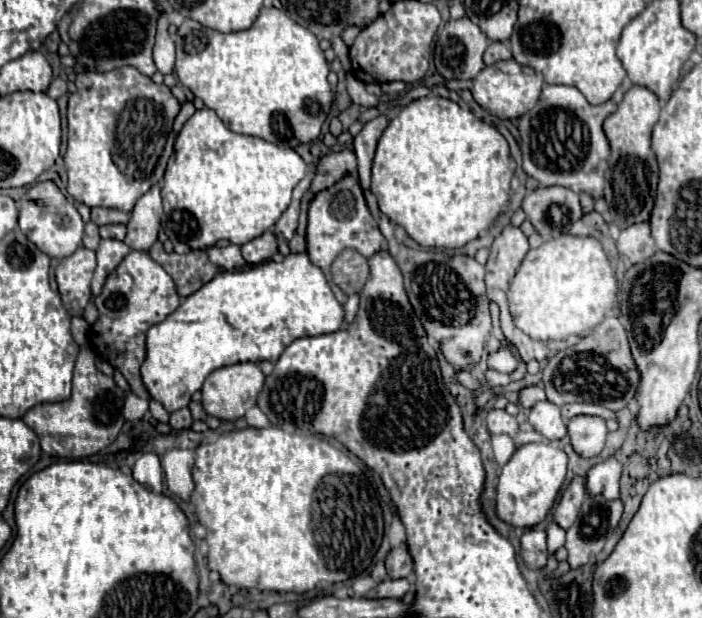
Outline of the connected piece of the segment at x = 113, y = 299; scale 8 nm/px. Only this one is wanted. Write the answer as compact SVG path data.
M132 250L108 276L102 294L94 302L100 312L98 322L92 326L94 348L98 354L102 354L104 360L108 360L124 374L136 396L148 398L148 392L140 380L140 366L146 358L146 330L162 322L178 308L180 296L176 292L174 280L158 262L150 258L148 252Z

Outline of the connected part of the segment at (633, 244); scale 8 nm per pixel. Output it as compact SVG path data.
M634 224L622 230L616 246L628 264L640 264L642 260L648 260L656 252L654 240L650 236L650 224Z

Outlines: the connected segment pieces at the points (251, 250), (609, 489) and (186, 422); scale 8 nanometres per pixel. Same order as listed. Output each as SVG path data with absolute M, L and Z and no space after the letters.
M264 232L262 236L246 242L242 246L242 256L248 264L260 264L264 260L270 260L278 252L276 236L272 232Z
M610 456L602 464L596 464L594 468L590 468L590 472L586 474L586 490L592 496L602 494L606 496L606 500L616 500L620 472L622 472L622 464L614 456Z
M180 408L170 414L170 426L174 430L188 430L192 426L192 416L188 408Z

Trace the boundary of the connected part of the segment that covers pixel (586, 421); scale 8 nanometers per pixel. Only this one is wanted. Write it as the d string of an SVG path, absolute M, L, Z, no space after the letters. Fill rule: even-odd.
M574 416L568 420L568 436L580 456L592 458L604 448L606 424L598 416Z

